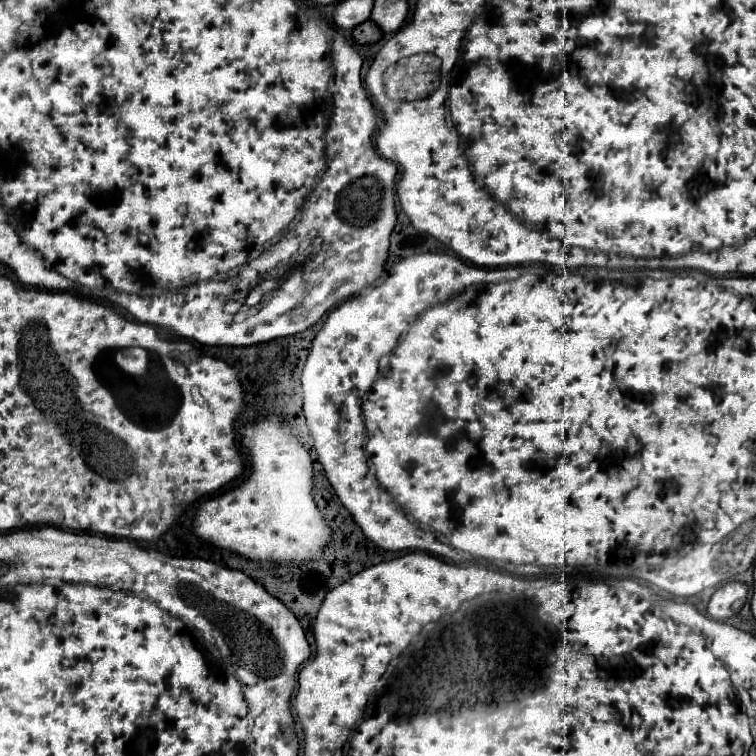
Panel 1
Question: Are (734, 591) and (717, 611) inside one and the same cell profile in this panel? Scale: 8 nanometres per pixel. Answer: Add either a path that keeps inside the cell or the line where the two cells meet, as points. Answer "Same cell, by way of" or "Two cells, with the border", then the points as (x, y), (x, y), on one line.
Same cell, by way of (714, 607)

